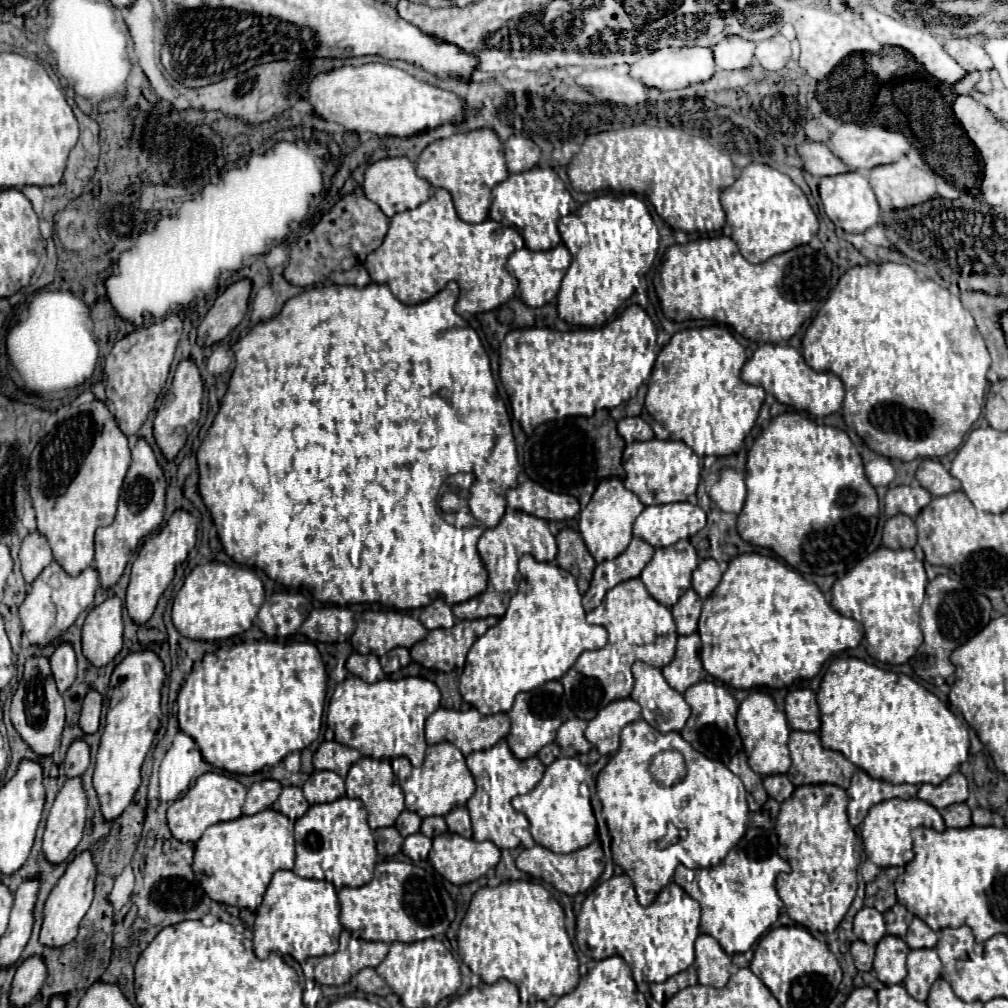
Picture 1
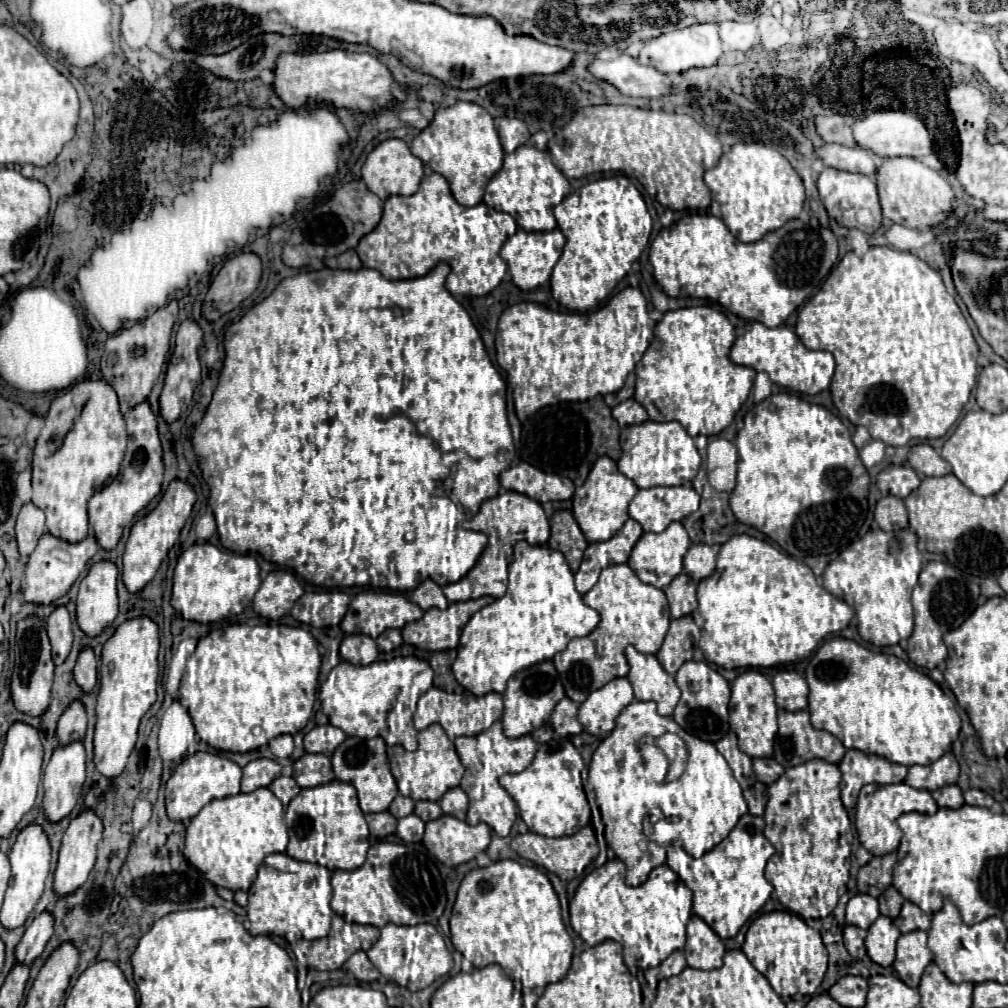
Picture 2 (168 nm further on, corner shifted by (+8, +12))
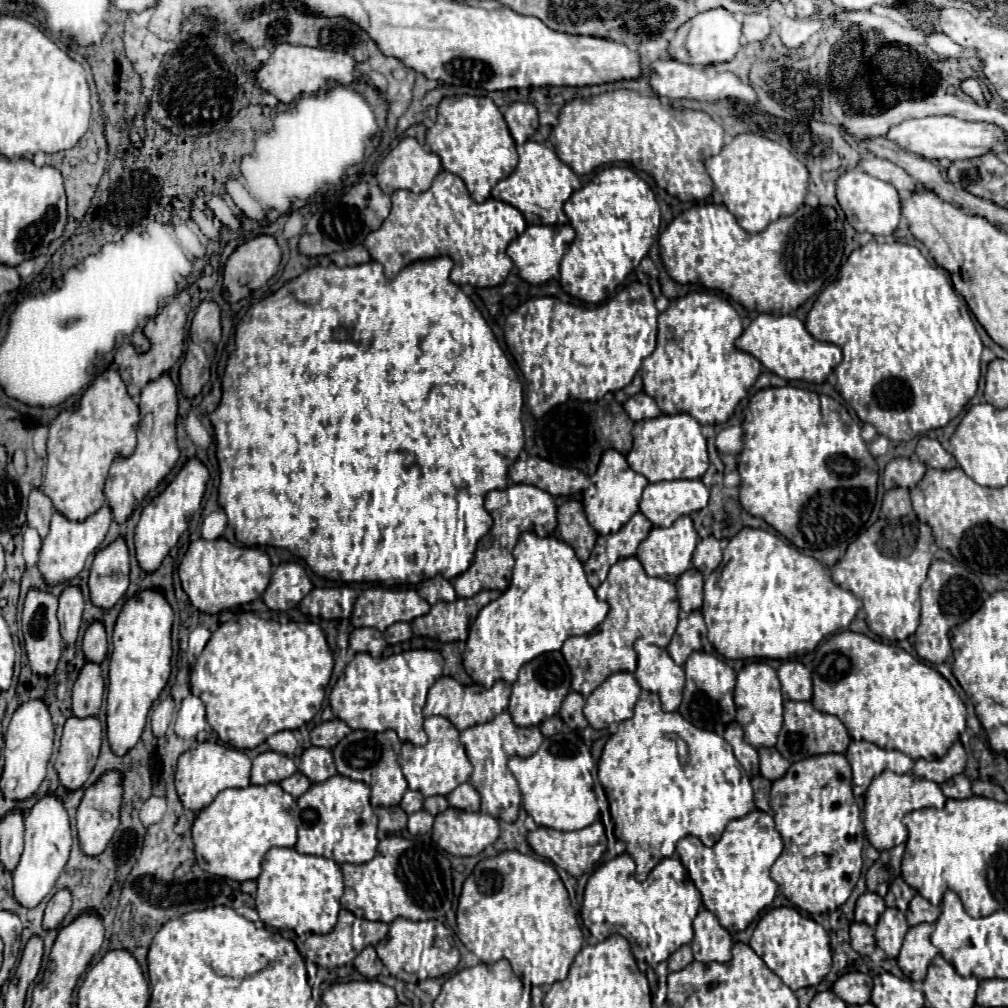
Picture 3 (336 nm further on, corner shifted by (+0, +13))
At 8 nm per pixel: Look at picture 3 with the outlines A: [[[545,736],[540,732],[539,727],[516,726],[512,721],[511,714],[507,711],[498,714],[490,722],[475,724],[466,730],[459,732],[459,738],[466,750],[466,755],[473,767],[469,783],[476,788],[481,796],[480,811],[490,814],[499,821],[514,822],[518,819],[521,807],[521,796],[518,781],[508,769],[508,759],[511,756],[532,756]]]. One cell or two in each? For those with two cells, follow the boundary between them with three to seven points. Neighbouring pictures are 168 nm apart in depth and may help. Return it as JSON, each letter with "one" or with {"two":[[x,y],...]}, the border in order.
{"A":"one"}

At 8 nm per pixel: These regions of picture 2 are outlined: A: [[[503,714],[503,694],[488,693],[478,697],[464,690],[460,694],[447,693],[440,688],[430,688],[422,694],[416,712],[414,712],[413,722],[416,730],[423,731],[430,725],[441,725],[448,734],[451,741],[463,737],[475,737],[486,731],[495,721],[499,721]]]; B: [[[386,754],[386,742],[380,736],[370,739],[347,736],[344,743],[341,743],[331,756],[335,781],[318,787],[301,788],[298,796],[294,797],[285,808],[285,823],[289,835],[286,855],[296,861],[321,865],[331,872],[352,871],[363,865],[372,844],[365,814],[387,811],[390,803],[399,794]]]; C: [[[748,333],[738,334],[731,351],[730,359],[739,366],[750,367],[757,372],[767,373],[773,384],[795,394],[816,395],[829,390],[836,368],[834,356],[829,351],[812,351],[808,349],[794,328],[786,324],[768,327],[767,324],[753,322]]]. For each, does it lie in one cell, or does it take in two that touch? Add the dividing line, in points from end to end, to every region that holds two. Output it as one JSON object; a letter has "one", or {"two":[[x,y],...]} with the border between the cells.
{"A":"one","B":{"two":[[335,779],[349,782],[354,787],[358,806],[364,814]]},"C":"one"}

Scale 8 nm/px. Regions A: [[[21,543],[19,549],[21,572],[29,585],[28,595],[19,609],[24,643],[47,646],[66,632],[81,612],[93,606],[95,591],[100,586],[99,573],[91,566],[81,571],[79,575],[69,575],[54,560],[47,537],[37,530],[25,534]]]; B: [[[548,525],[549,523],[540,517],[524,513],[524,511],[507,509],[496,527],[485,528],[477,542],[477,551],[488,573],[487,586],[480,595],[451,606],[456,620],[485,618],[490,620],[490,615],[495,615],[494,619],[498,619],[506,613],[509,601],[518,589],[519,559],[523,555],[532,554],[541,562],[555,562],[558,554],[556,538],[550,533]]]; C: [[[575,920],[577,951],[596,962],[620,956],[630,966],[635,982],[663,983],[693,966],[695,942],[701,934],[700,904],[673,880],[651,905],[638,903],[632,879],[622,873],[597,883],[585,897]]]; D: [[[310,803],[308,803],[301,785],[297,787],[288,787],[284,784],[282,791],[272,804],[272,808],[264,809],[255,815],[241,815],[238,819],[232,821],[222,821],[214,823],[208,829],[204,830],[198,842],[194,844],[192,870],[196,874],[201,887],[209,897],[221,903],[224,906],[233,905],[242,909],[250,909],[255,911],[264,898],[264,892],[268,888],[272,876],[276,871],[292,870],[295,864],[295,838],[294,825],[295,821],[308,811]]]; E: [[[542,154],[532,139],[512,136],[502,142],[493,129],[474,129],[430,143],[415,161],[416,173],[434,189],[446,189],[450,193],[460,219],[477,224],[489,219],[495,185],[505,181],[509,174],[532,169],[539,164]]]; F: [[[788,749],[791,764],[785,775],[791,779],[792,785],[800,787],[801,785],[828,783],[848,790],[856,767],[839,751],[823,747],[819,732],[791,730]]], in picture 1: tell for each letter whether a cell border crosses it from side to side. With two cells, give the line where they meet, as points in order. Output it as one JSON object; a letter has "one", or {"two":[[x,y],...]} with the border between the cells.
{"A":{"two":[[53,560],[40,572],[29,585]]},"B":"one","C":"one","D":{"two":[[272,808],[283,812],[294,822]]},"E":{"two":[[503,142],[505,164],[509,173]]},"F":"one"}

